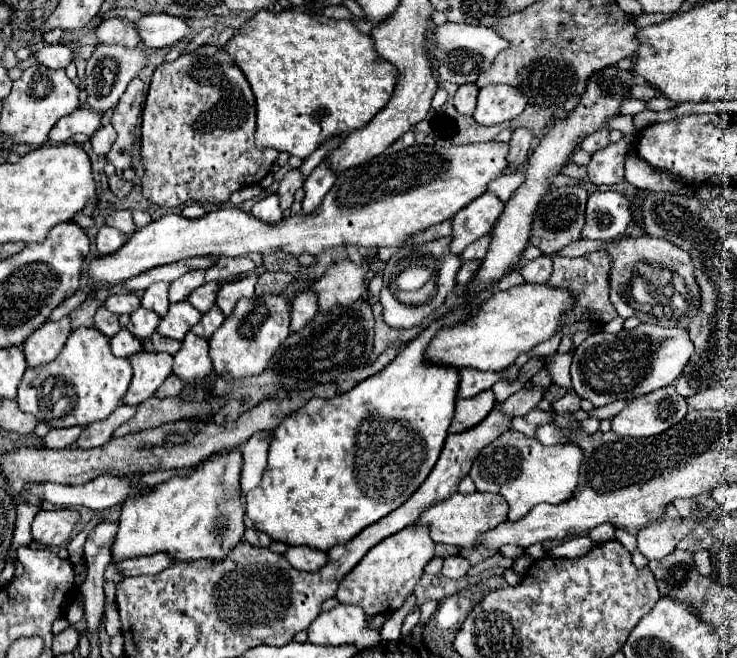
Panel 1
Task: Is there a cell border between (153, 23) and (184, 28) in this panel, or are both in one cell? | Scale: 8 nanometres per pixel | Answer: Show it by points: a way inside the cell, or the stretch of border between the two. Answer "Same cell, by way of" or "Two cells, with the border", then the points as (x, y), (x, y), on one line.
Same cell, by way of (169, 24)

